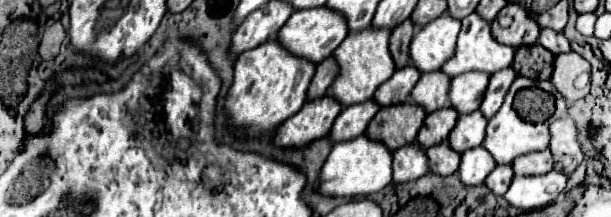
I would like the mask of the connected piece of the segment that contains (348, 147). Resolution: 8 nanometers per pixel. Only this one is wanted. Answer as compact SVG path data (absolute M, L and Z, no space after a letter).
M365 135L353 141L335 143L319 171L319 181L323 181L323 193L327 197L367 197L379 193L391 183L391 153L385 145Z

